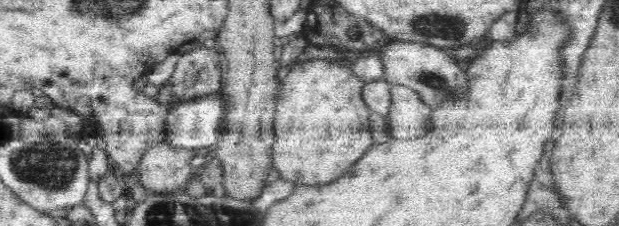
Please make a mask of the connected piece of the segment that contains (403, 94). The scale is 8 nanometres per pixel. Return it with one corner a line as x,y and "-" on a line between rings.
391,84
389,89
391,105
389,105
386,122
389,123
389,136
391,139
403,141
412,136
423,136
427,129
429,106
420,98
420,95
405,85

